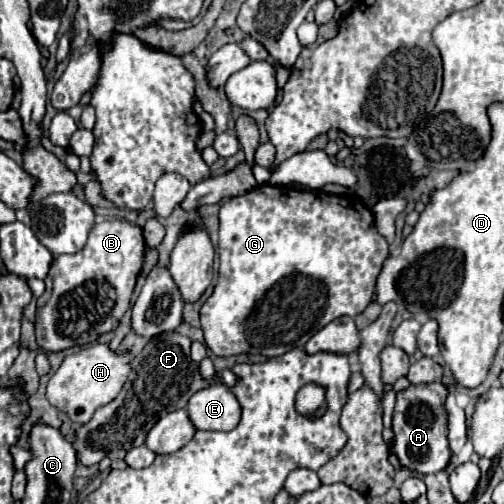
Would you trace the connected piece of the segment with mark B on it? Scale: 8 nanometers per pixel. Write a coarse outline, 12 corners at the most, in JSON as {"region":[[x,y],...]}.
{"region":[[92,228],[54,256],[38,298],[44,352],[116,330],[144,262],[142,228]]}

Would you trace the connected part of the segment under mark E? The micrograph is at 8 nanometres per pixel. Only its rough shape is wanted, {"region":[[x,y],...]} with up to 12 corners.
{"region":[[224,384],[196,392],[196,430],[232,430],[240,404]]}

